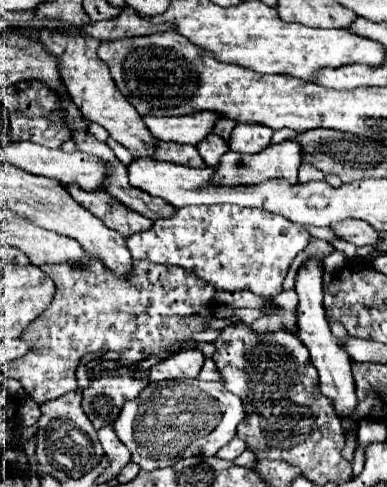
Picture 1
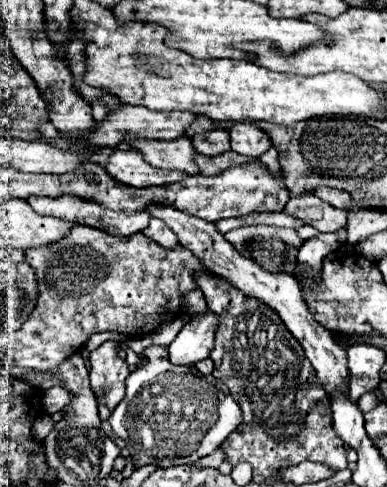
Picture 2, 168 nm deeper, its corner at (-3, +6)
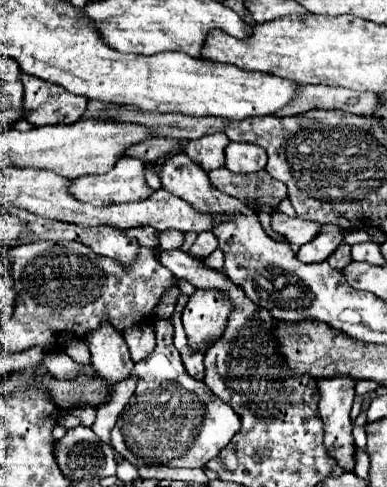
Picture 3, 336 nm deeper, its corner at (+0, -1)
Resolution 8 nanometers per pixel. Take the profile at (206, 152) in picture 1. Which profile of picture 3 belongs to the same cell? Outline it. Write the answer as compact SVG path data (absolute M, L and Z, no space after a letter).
M204 135L200 139L188 141L184 153L188 153L188 157L208 173L224 167L224 149L228 143L230 139L226 135Z

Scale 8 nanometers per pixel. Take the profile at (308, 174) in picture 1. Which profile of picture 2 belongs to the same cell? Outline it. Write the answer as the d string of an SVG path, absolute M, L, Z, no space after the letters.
M303 192L287 202L287 214L301 218L305 224L315 226L319 232L339 232L347 226L347 210L339 210L319 200L315 192Z

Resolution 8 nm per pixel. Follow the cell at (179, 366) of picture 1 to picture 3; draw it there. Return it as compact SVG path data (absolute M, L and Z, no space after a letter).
M214 289L194 291L182 313L182 323L192 351L204 353L222 335L232 307L234 307L232 301L222 291Z

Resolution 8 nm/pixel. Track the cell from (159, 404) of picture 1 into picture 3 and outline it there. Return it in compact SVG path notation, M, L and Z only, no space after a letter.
M172 319L156 321L156 347L144 361L134 365L134 371L138 373L136 393L132 395L132 399L128 401L128 405L124 407L122 415L118 417L118 421L112 429L110 445L134 467L142 467L142 465L204 467L240 431L240 419L234 415L232 407L226 407L226 403L216 399L212 395L212 391L208 391L208 387L204 387L202 381L196 381L186 373L180 353L176 351L174 343L172 343L172 335L174 335Z

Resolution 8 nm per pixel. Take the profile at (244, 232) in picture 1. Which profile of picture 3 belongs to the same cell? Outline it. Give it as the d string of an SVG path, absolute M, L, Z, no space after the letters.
M136 227L136 229L128 229L124 231L128 237L134 237L142 247L158 247L158 231L152 227Z

